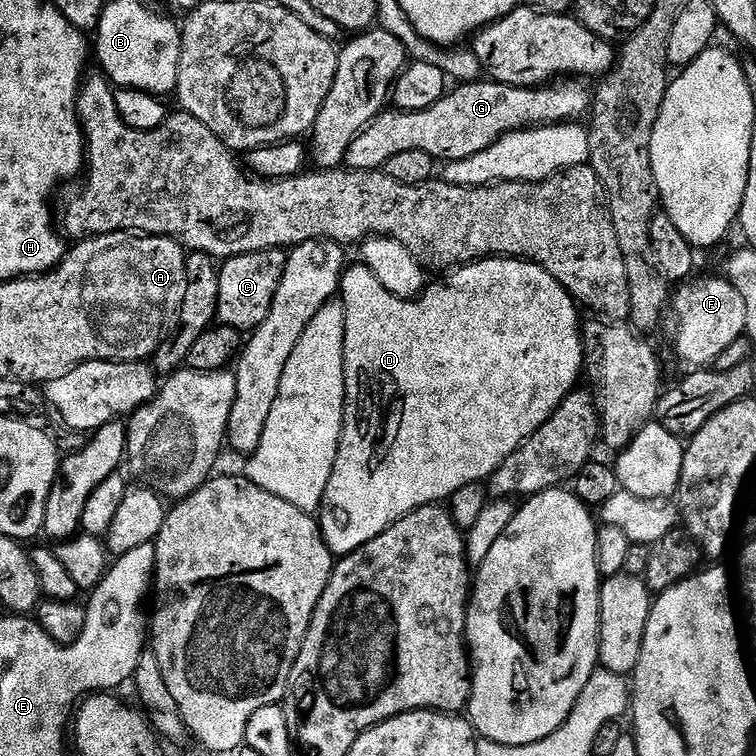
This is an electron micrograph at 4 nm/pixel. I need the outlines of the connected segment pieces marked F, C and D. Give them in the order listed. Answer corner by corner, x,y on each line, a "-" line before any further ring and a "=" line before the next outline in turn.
726,278
696,279
681,283
672,296
676,318
674,346
679,356
692,364
715,363
745,333
744,307
741,296
=
282,248
227,257
218,268
220,281
216,320
220,324
235,328
241,334
251,333
252,329
266,322
266,314
270,314
274,294
278,294
278,286
282,282
287,261
288,252
=
489,258
486,260
477,260
475,264
465,264
464,267
455,269
447,278
437,280
440,281
437,284
429,283
415,300
403,300
394,294
390,294
390,290
386,290
386,286
382,286
382,282
378,282
378,278
374,278
374,274
370,274
370,270
365,268
363,263
356,262
353,268
352,265
345,267
344,275
340,278
338,300
344,306
344,321
346,322
346,330
344,331
344,429
340,431
340,445
338,446
338,454
334,458
334,470
330,474
330,482
326,486
324,497
318,509
320,537
324,540
324,547
332,553
333,557
343,558
349,556
354,550
366,546
366,542
378,538
378,534
385,532
391,524
398,522
402,518
406,518
406,514
410,514
422,506
451,501
453,494
458,490
462,490
462,486
470,486
471,484
487,481
498,470
498,466
502,466
502,462
506,462
506,458
510,458
510,454
514,454
514,450
521,448
524,445
524,441
529,440
551,418
553,410
579,385
576,383
579,380
581,383
582,373
585,371
585,367
584,345
582,343
582,320
576,317
578,305
573,300
572,295
558,282
558,278
546,274
546,270
542,270
542,266
532,263
531,260

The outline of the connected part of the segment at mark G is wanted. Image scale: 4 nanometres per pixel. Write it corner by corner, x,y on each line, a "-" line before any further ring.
560,78
547,86
538,88
515,88
509,84
498,84
495,82
477,82
474,84
461,84
453,87
442,99
434,102
426,110
417,112
402,112
399,110
385,110
375,116
372,121
363,128
350,142
346,150
346,158
343,162
345,169
353,172
375,172
383,169
384,163
394,154
403,154
405,150
426,150
434,158
445,156
445,161
465,160
471,155
480,154
487,147
492,146
498,139
511,132
523,128
534,128
536,125
567,124
581,119
580,115
587,113
592,107
594,99
593,89
588,89
583,79

